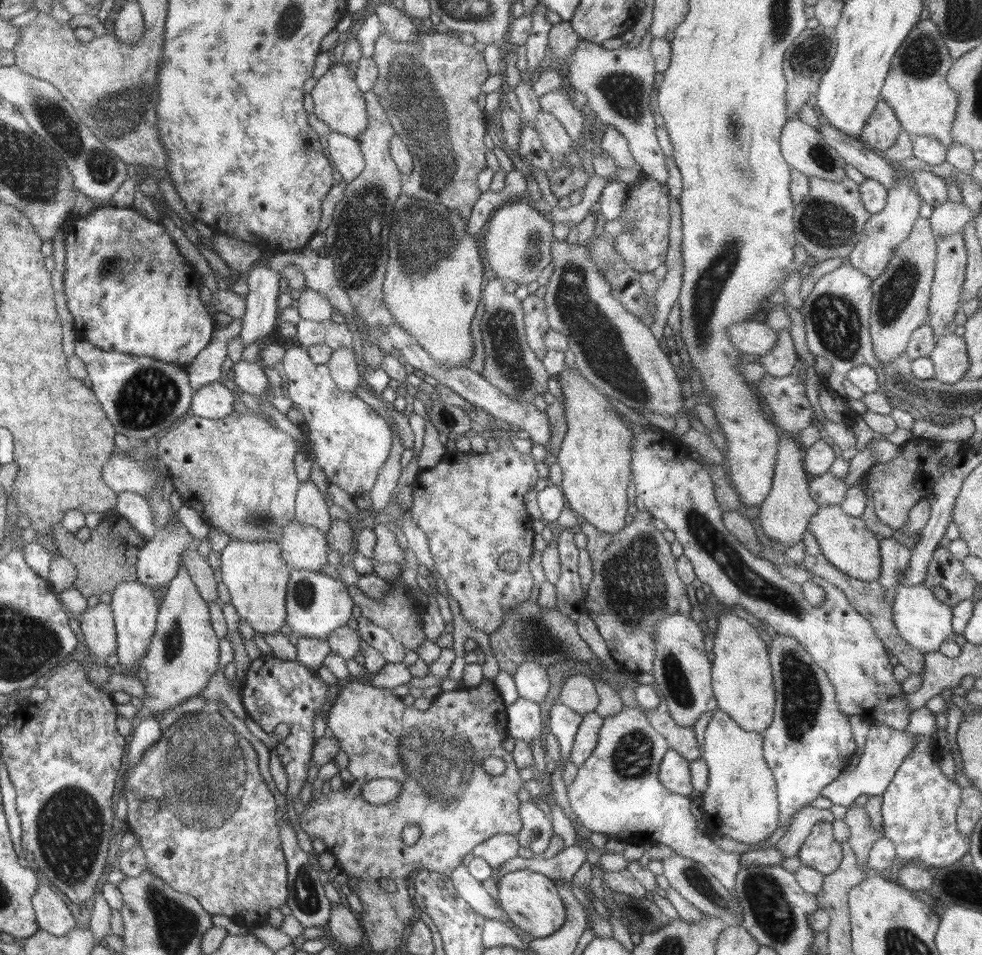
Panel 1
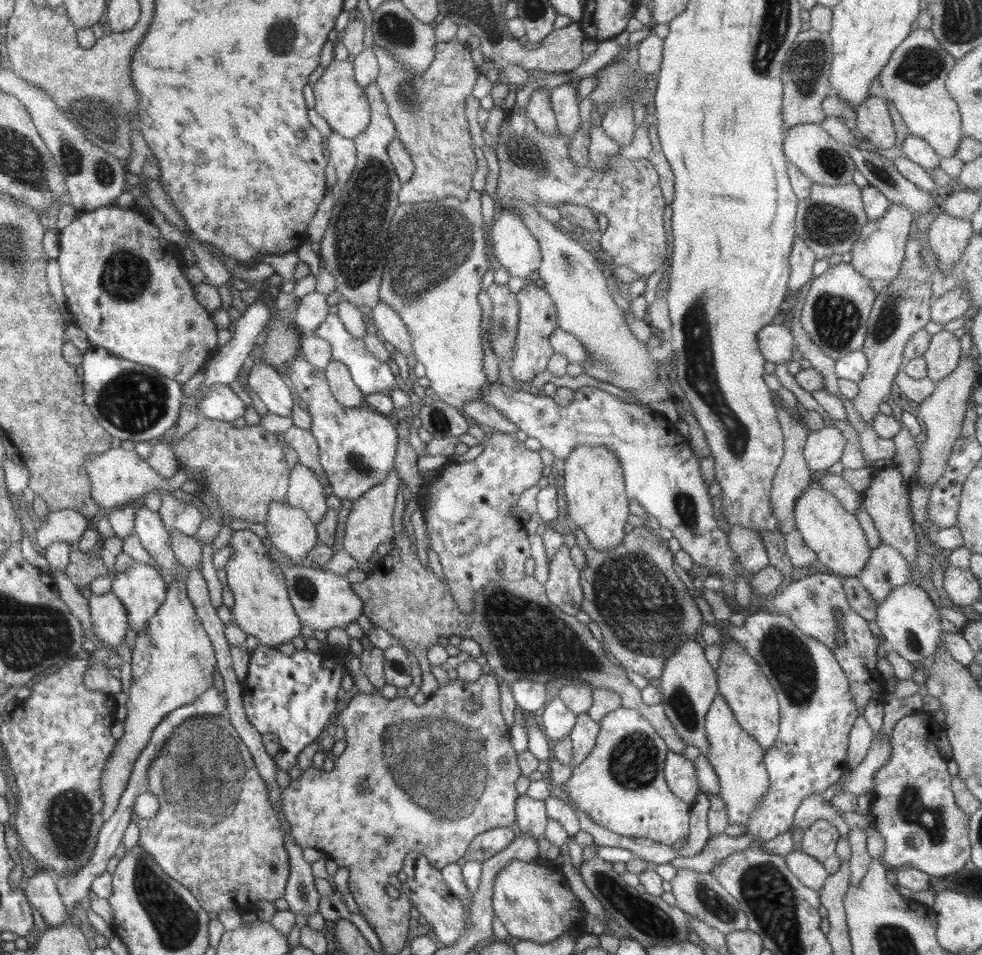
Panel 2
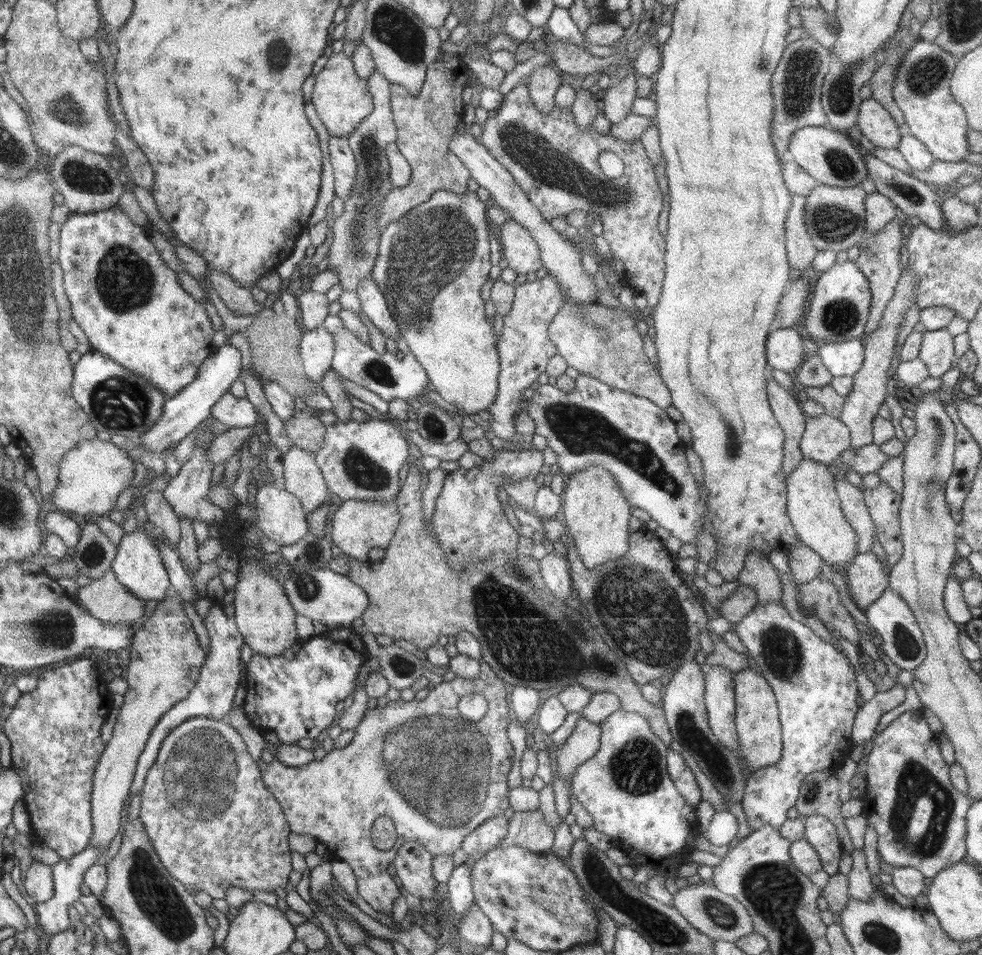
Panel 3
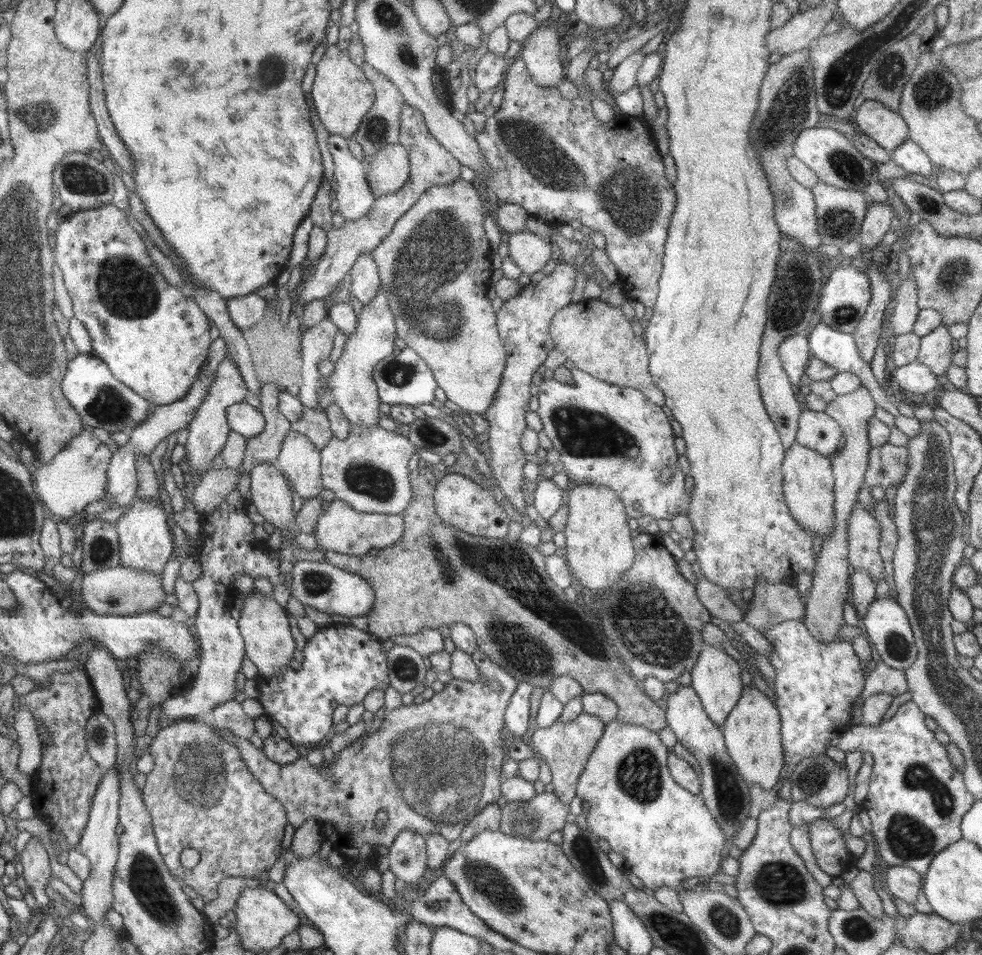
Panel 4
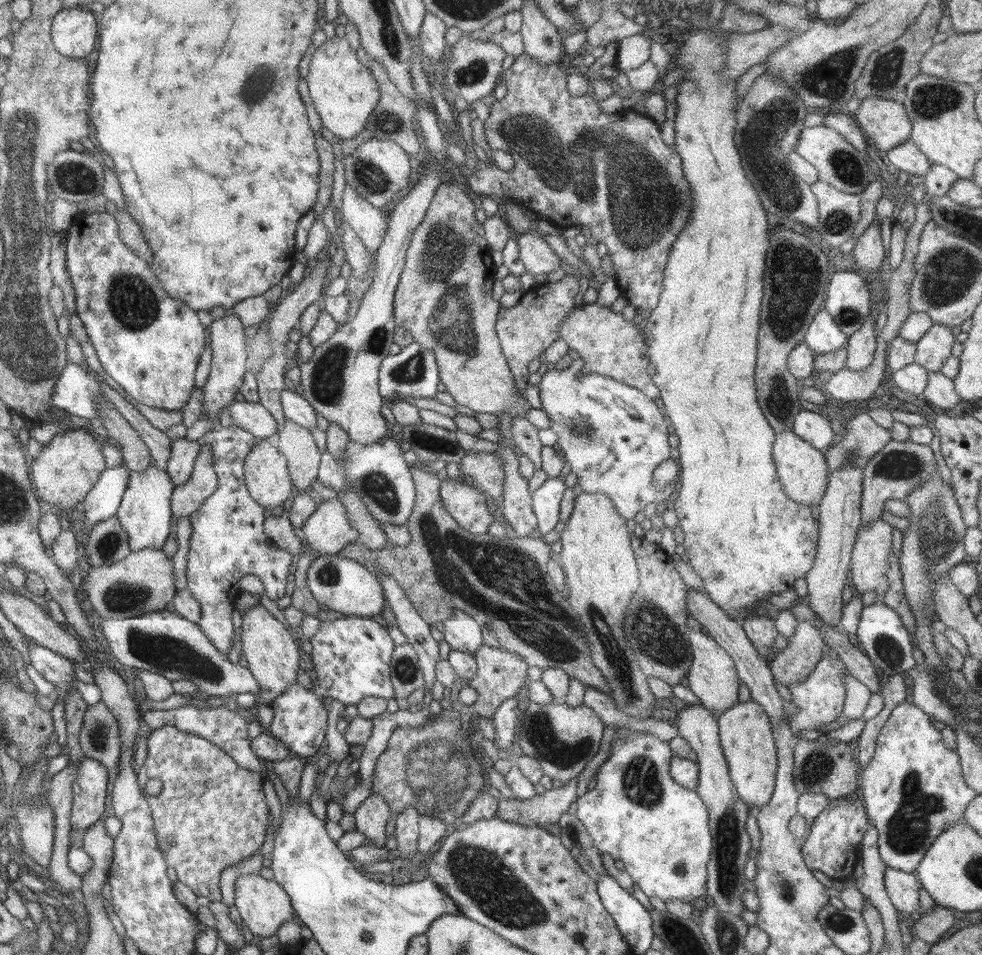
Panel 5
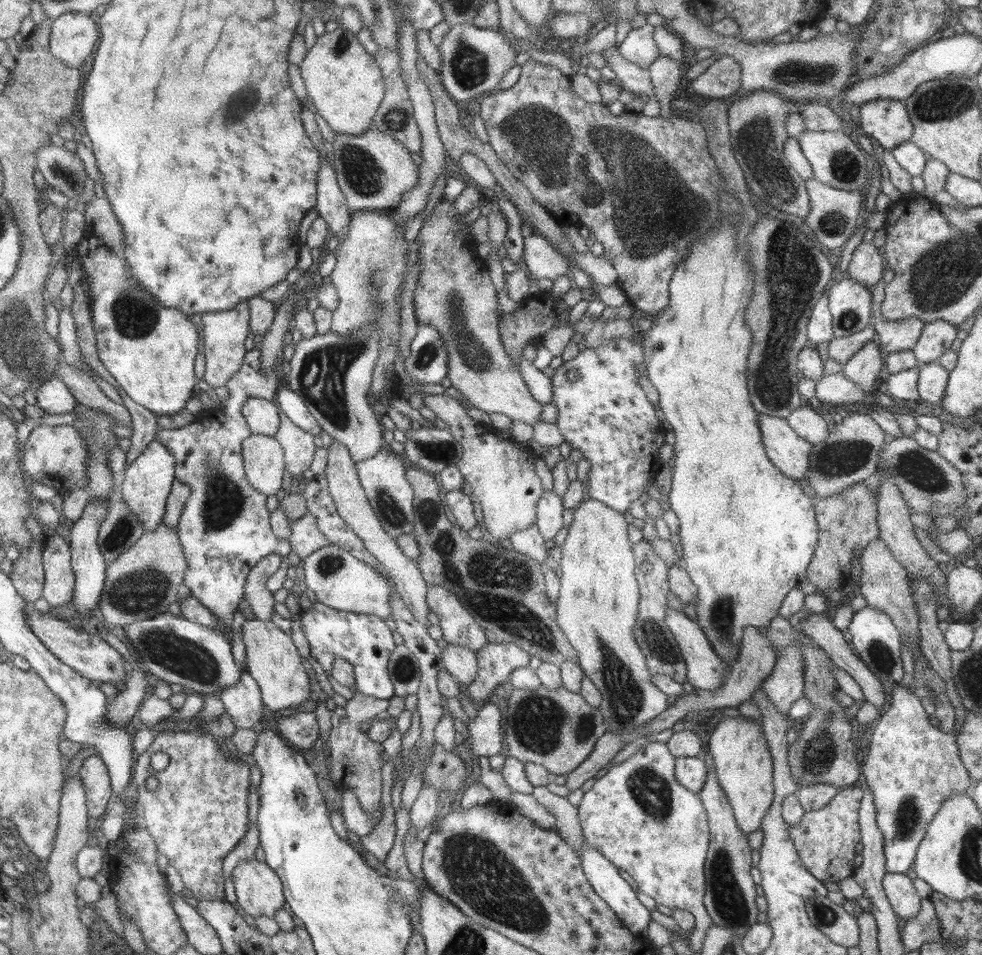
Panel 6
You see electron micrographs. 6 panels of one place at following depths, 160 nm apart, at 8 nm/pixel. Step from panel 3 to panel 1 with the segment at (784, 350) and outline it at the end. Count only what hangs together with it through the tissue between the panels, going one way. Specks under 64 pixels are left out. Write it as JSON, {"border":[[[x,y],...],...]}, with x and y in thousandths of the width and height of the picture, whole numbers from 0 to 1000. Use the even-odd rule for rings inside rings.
{"border":[[[774,335],[741,341],[743,358],[758,370],[779,372],[788,361],[792,348]]]}

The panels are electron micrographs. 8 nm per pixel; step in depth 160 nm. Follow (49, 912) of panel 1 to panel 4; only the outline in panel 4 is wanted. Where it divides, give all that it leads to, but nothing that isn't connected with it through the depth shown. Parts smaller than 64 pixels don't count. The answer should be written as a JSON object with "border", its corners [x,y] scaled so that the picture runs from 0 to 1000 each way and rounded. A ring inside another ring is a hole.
{"border":[[[34,875],[20,894],[23,918],[30,928],[30,932],[37,940],[39,949],[43,952],[51,949],[52,942],[45,933],[52,920],[51,898],[45,885],[39,876]]]}

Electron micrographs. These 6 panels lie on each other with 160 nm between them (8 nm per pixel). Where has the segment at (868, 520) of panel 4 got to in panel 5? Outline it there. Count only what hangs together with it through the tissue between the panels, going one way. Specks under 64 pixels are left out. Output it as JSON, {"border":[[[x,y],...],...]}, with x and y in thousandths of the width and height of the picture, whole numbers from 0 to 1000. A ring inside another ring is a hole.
{"border":[[[896,545],[875,552],[867,579],[868,612],[876,622],[890,620],[898,626],[906,616],[903,606],[904,584],[908,578],[908,553]]]}

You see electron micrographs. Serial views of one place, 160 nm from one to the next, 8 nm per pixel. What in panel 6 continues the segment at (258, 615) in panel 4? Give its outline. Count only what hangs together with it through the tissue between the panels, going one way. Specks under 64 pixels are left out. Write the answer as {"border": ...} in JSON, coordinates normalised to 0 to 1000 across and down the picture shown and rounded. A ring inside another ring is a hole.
{"border":[[[258,648],[248,650],[244,658],[249,674],[249,695],[253,705],[261,712],[266,723],[266,732],[275,743],[300,741],[314,733],[316,712],[308,696],[307,687],[296,666],[289,663],[276,649]]]}

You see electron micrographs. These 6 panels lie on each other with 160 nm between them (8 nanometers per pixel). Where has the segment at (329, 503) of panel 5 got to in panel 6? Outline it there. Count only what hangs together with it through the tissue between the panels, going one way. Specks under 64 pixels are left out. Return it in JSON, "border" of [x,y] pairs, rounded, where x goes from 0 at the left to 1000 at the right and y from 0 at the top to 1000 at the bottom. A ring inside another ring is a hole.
{"border":[[[312,537],[303,545],[296,547],[295,564],[293,565],[296,578],[299,578],[307,587],[301,594],[301,608],[310,608],[308,587],[316,583],[322,576],[334,572],[335,568],[330,563],[330,559],[324,555],[322,541],[316,537]]]}

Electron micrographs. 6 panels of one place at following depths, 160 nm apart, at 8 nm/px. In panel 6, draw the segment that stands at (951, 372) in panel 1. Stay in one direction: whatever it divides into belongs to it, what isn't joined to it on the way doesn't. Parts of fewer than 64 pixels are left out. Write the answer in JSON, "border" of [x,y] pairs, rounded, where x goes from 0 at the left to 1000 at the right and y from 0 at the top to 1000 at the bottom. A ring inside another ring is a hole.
{"border":[[[961,335],[942,338],[937,355],[930,364],[931,373],[939,380],[953,380],[975,354],[973,340]]]}

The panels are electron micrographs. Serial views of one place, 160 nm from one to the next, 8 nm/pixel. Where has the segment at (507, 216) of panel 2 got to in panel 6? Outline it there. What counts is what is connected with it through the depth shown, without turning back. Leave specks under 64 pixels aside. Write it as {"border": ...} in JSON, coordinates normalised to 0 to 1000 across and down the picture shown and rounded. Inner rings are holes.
{"border":[[[544,244],[534,248],[533,251],[534,274],[545,293],[559,291],[564,294],[570,289],[581,286],[579,270],[569,264],[558,250]]]}

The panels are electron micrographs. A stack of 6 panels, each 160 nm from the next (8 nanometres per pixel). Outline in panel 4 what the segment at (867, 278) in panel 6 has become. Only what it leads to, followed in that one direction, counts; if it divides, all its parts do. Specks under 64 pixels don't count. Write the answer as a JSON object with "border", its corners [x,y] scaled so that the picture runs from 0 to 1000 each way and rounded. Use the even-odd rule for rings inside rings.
{"border":[[[887,212],[883,215],[883,221],[881,229],[877,237],[877,244],[875,248],[878,257],[891,260],[895,258],[900,245],[904,243],[906,239],[906,232],[908,232],[909,218],[902,213]]]}

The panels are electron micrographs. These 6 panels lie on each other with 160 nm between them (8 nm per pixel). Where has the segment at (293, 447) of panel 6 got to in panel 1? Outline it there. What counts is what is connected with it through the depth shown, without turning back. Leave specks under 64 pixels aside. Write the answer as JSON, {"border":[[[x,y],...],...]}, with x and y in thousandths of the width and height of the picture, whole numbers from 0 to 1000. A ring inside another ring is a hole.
{"border":[[[317,503],[305,506],[300,525],[300,545],[303,545],[303,548],[320,551],[330,560],[336,556],[335,531]]]}

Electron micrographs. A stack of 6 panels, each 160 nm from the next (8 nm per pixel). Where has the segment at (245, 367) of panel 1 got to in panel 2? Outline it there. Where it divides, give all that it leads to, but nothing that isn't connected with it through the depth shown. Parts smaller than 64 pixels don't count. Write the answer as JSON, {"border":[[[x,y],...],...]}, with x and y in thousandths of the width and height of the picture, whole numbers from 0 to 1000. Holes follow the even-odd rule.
{"border":[[[261,378],[252,390],[252,403],[276,432],[297,437],[299,420],[294,402],[278,383]]]}

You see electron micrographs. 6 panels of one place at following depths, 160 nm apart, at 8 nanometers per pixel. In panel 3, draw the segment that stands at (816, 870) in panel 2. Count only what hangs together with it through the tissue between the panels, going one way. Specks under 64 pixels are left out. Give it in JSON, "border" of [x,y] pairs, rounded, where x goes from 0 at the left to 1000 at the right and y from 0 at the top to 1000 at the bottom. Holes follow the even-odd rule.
{"border":[[[819,877],[805,883],[803,888],[807,905],[831,928],[841,928],[844,915],[838,910],[829,887]]]}

